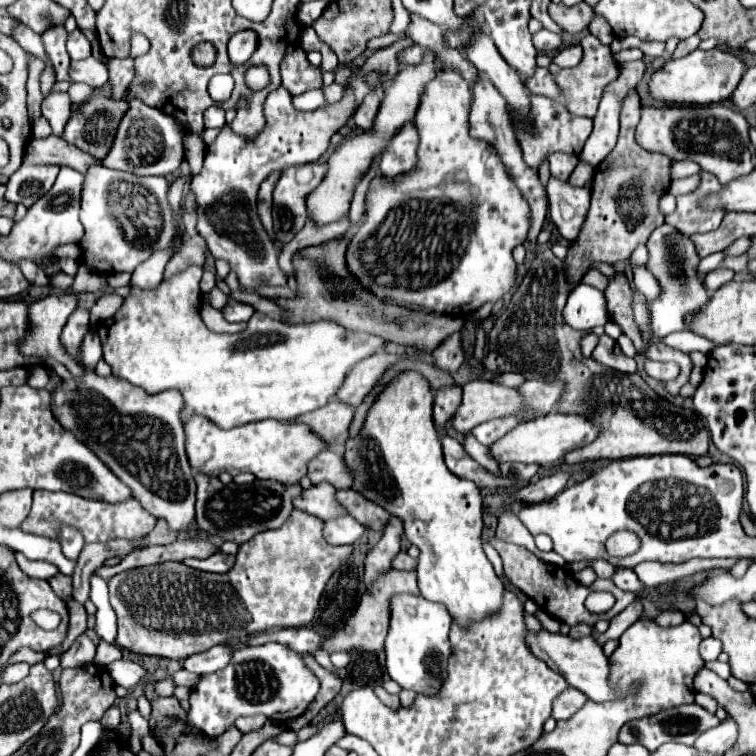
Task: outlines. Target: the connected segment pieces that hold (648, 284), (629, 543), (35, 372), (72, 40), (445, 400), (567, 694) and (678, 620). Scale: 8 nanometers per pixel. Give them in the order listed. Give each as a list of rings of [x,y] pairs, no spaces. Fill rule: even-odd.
[[[636,266],[636,268],[632,270],[632,282],[636,284],[636,288],[638,288],[646,298],[656,296],[656,292],[658,292],[656,282],[652,280],[650,272],[646,272],[646,268],[644,268],[644,266]]]
[[[616,532],[616,536],[608,540],[610,556],[630,556],[632,552],[636,552],[636,548],[638,540],[636,536],[632,536],[632,532]]]
[[[36,366],[36,368],[30,368],[28,384],[30,384],[32,388],[38,388],[38,390],[42,390],[42,388],[46,388],[48,380],[50,380],[50,376],[48,376],[48,372],[46,372],[46,368],[44,368],[44,366]]]
[[[76,28],[72,34],[68,34],[68,54],[72,60],[84,60],[90,56],[90,42],[86,36]]]
[[[460,386],[440,388],[436,392],[436,400],[434,400],[434,424],[438,428],[444,428],[450,422],[450,418],[456,414],[460,402],[462,402],[462,388]]]
[[[568,688],[562,692],[562,696],[558,696],[554,700],[554,708],[552,708],[552,718],[554,720],[568,720],[572,718],[584,704],[588,702],[588,698],[576,690],[576,688]]]
[[[666,610],[666,612],[660,612],[654,620],[658,626],[662,628],[668,628],[668,626],[678,626],[684,622],[684,614],[678,612],[678,610]]]

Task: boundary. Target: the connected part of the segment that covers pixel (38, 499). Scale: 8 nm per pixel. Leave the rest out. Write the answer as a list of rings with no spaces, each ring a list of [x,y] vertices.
[[[36,490],[30,516],[24,520],[22,530],[38,534],[38,536],[56,538],[60,524],[78,526],[82,530],[86,542],[106,542],[106,540],[112,540],[112,538],[118,538],[118,536],[120,538],[144,536],[154,528],[156,518],[150,516],[134,498],[124,502],[124,504],[104,504],[104,502],[80,498],[76,494],[68,494],[68,492]]]

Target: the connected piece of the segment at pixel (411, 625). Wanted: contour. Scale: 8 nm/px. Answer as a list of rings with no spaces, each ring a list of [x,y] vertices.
[[[394,596],[392,618],[386,636],[386,670],[400,688],[414,690],[418,694],[436,694],[446,676],[448,660],[452,656],[452,644],[448,638],[452,616],[444,604],[428,602],[422,596]]]

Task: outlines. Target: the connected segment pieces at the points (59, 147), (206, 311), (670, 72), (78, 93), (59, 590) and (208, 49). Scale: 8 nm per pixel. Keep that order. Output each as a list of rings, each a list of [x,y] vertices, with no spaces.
[[[48,136],[44,140],[32,138],[26,146],[24,162],[28,164],[56,164],[56,166],[68,166],[82,174],[88,172],[90,166],[102,164],[94,156],[88,156],[86,152],[80,152],[76,146],[60,140],[58,136]]]
[[[204,306],[202,308],[202,320],[204,320],[204,324],[212,332],[222,332],[222,334],[236,334],[236,332],[242,332],[246,328],[246,322],[232,324],[228,320],[224,320],[222,312],[220,310],[214,310],[212,306]]]
[[[694,50],[680,60],[666,62],[654,76],[650,78],[650,92],[654,98],[674,104],[674,102],[696,102],[696,104],[716,104],[726,100],[736,90],[738,82],[746,72],[744,60],[732,50]]]
[[[72,84],[70,90],[68,90],[68,94],[70,94],[72,104],[78,104],[78,102],[86,100],[88,96],[92,96],[94,94],[94,88],[90,88],[88,84]]]
[[[56,574],[56,576],[50,580],[50,586],[52,586],[52,590],[54,590],[64,602],[70,600],[70,596],[72,596],[72,578],[70,578],[70,576]]]
[[[200,44],[200,48],[196,48],[196,52],[192,54],[194,56],[194,60],[196,60],[196,64],[212,64],[212,58],[214,58],[214,48],[212,48],[212,44]]]

